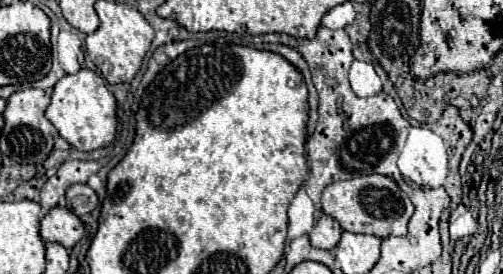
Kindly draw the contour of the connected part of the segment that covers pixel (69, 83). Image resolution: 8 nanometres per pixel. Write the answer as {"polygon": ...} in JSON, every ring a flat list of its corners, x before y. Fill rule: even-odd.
{"polygon":[[81,68,77,74,63,76,51,94,51,104,47,108,47,118,49,122,59,130,61,138,67,140,73,148,77,150,97,150,115,138,117,132,117,116,115,116,117,102,113,94,107,90,105,80,89,68]]}

